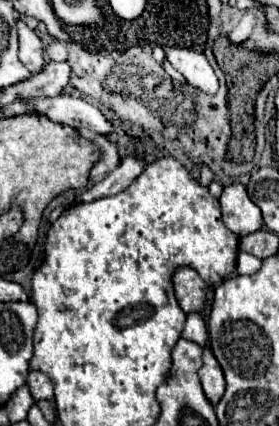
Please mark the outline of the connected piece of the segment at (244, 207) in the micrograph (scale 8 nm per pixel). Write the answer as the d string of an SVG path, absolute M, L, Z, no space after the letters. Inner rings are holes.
M232 182L224 186L220 206L222 206L222 220L234 234L246 236L262 228L260 208L250 200L244 184Z

